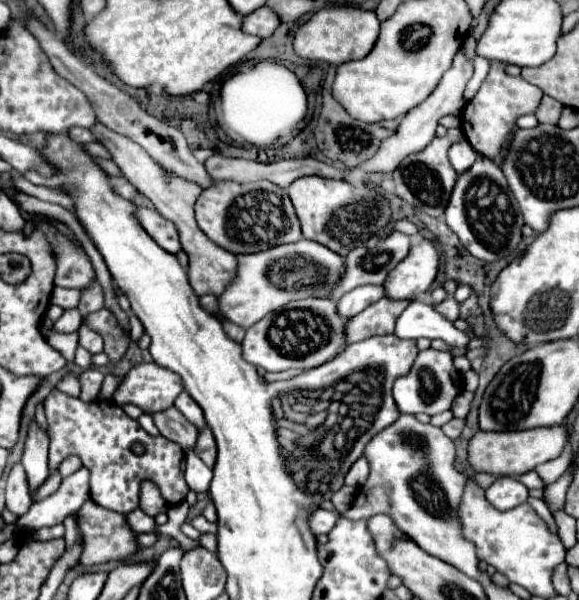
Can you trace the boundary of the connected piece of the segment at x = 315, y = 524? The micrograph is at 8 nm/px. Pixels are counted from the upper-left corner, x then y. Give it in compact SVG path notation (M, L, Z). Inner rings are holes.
M318 508L312 516L310 516L310 528L314 534L328 534L334 528L334 522L338 520L338 514L328 512Z

